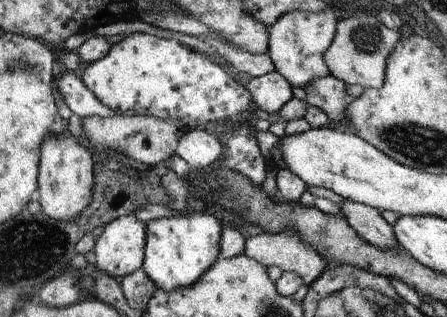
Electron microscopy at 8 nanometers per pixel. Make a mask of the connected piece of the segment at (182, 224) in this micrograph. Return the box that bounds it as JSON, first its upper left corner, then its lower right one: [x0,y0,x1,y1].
[142,153,225,292]

